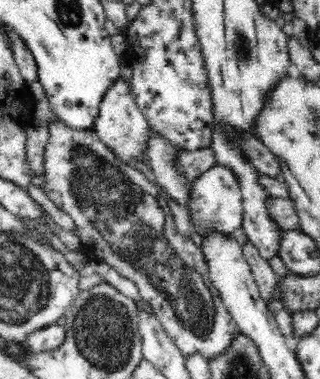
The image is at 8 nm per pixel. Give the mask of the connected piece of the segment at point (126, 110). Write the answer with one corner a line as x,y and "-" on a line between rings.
120,78
117,83
106,93
99,108
99,117
95,120
93,130
99,139
111,149
111,152
123,163
137,163
146,161
146,149
150,140
150,125
146,115
136,104
134,94
128,83

